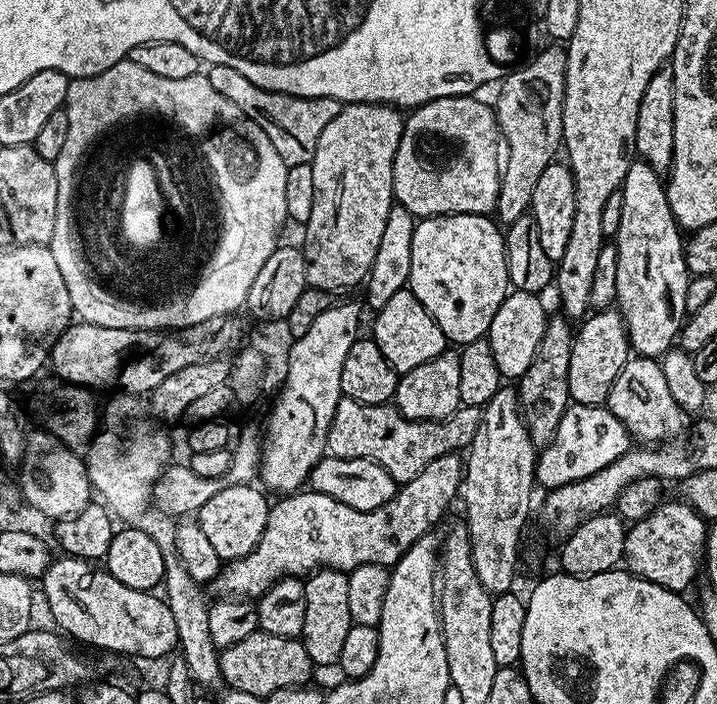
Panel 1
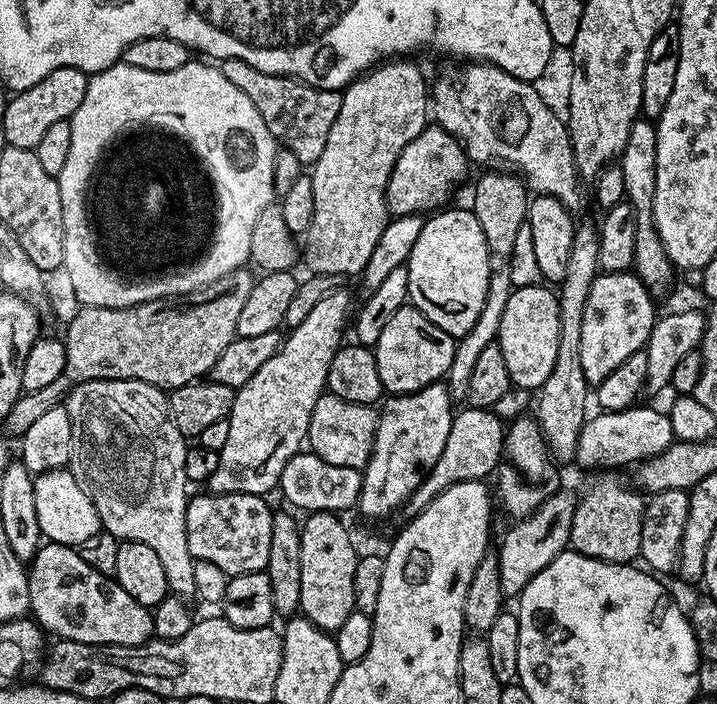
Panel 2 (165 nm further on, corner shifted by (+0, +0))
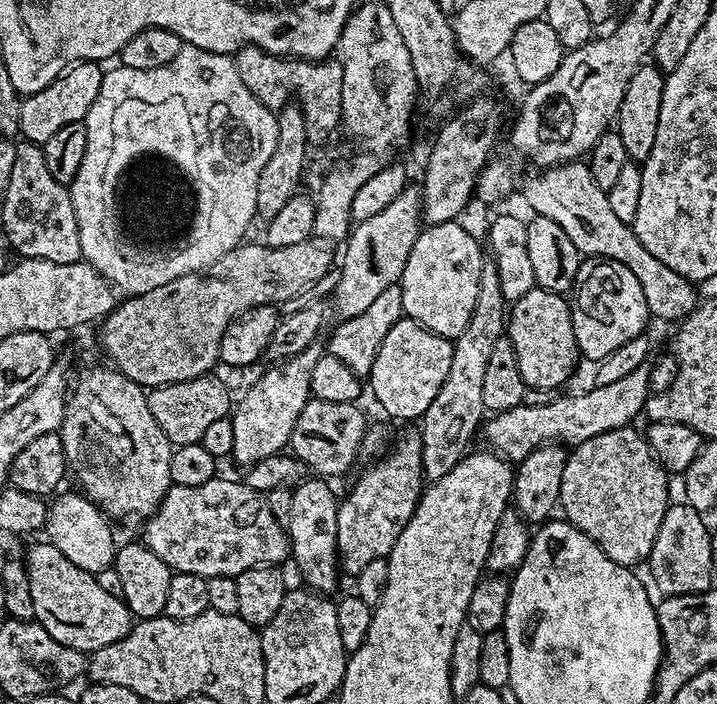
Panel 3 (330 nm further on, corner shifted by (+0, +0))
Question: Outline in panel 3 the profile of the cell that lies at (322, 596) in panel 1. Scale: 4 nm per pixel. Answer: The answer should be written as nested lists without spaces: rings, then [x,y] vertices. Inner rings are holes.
[[[315,474],[301,479],[292,488],[290,518],[286,522],[291,563],[300,567],[300,576],[311,591],[332,594],[342,579],[338,554],[338,512],[340,500],[327,479]]]

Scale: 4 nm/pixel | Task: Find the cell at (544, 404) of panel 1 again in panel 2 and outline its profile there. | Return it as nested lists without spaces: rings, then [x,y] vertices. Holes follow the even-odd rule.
[[[525,414],[516,417],[507,425],[504,434],[504,456],[506,462],[501,463],[494,473],[496,480],[495,493],[498,495],[498,504],[504,507],[504,512],[512,516],[513,521],[525,520],[546,498],[555,492],[561,491],[560,472],[557,461],[548,450],[548,443],[544,431],[540,428],[540,421],[535,415]]]

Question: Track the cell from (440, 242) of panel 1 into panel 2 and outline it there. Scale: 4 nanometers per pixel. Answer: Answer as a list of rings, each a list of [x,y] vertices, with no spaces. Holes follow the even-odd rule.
[[[445,207],[425,219],[422,234],[418,234],[414,250],[410,250],[406,267],[408,299],[411,307],[426,314],[426,318],[430,318],[434,326],[446,330],[446,334],[459,338],[474,326],[474,322],[478,322],[478,314],[482,314],[482,306],[486,302],[486,290],[490,286],[490,254],[486,246],[486,234],[482,234],[482,226],[478,226],[476,215],[467,207],[452,207]]]

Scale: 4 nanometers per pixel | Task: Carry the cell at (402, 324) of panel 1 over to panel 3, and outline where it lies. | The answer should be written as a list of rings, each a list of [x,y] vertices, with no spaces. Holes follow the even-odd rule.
[[[402,318],[390,326],[390,334],[382,338],[382,346],[374,358],[370,383],[378,403],[388,416],[396,420],[419,421],[434,402],[434,394],[444,381],[452,361],[453,341],[423,328],[416,320]]]

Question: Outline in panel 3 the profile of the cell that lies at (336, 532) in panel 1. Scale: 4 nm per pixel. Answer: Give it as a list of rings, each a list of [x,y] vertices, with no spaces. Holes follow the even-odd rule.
[[[644,366],[630,369],[616,382],[596,384],[589,392],[580,392],[577,396],[557,395],[546,406],[523,403],[514,406],[514,410],[489,415],[483,425],[482,436],[484,432],[484,440],[488,443],[485,445],[497,456],[502,456],[509,462],[519,462],[525,460],[536,448],[543,448],[553,442],[575,446],[590,442],[590,438],[598,438],[598,434],[629,427],[635,421],[632,419],[644,412],[644,404],[649,395],[649,369]]]

